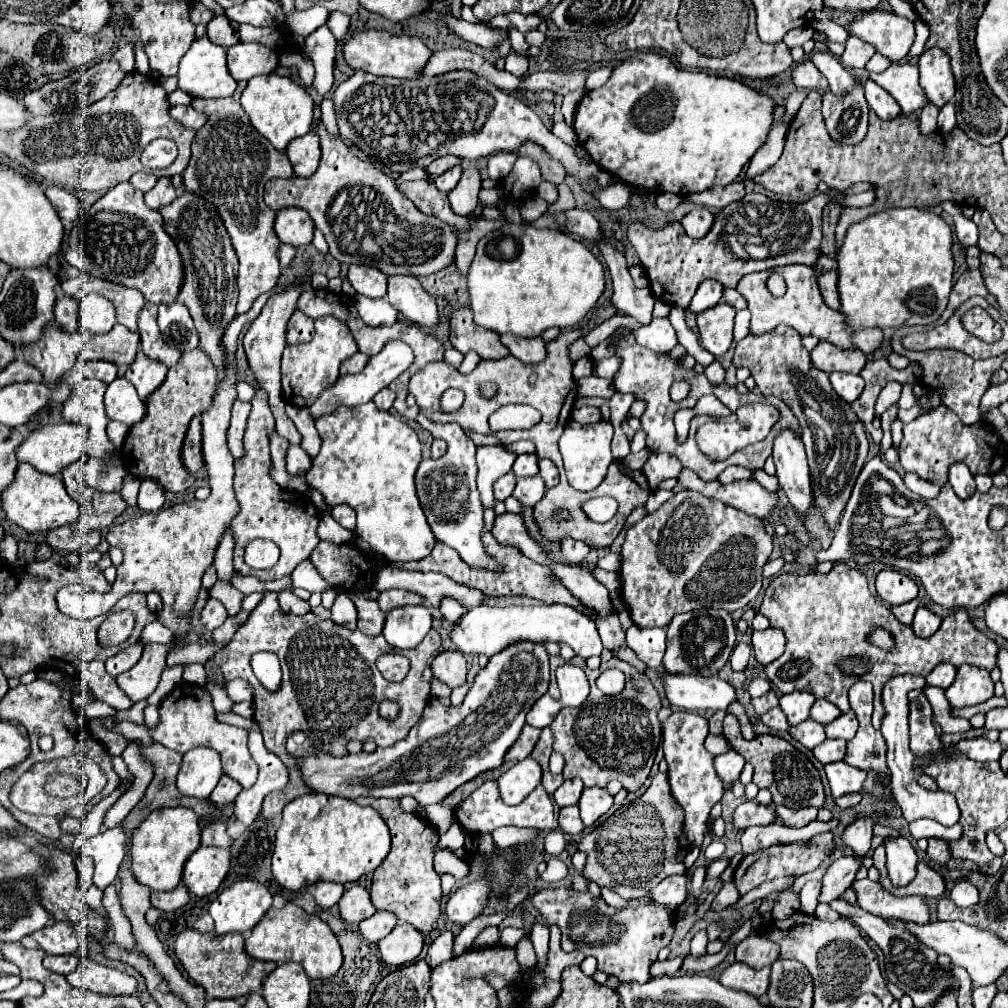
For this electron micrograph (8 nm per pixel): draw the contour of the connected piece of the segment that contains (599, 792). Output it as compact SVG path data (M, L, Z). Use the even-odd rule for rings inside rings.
M600 787L584 789L582 797L578 801L582 823L586 827L594 825L594 821L598 821L612 807L612 803L614 803L614 799L606 789L600 789Z

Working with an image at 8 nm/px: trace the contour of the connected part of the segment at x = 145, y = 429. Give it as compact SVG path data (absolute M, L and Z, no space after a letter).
M200 347L182 353L180 363L168 369L164 383L146 399L146 415L140 423L136 423L124 445L122 445L122 461L128 471L132 471L138 479L156 479L166 491L180 493L194 485L194 477L188 475L180 461L180 447L188 429L188 423L194 415L202 413L210 403L216 391L216 367L200 351Z

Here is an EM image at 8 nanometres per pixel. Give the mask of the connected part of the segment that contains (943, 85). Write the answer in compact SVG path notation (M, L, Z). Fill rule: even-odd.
M932 47L922 53L920 63L920 85L936 107L944 107L954 97L954 75L950 69L948 53L940 47Z

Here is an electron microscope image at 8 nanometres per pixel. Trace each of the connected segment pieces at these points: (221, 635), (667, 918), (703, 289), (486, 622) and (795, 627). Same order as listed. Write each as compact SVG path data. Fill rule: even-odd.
M241 611L234 617L227 617L222 627L218 627L218 629L212 633L212 639L214 639L216 643L228 643L240 625L248 619L249 614L250 612Z
M686 873L684 875L666 877L648 895L652 899L648 905L642 905L638 909L632 909L632 907L616 909L616 907L610 907L604 899L592 897L588 891L580 893L580 891L572 891L572 889L560 887L560 889L542 889L542 891L534 893L532 903L542 913L544 921L548 925L558 925L560 927L560 931L562 931L562 949L564 951L584 951L584 955L592 955L598 961L598 971L614 975L620 981L646 983L650 979L650 967L658 959L658 951L662 947L666 947L670 943L672 935L674 935L674 921L676 921L674 913L688 899Z
M708 279L708 281L700 283L700 287L698 287L698 291L696 291L688 309L694 311L694 313L702 313L708 307L714 307L722 299L722 291L724 291L724 287L718 281Z
M480 605L474 609L464 611L460 623L454 625L450 631L452 643L462 653L484 653L488 657L496 655L504 647L514 641L554 641L554 643L568 643L576 655L588 659L592 655L601 655L604 646L600 639L596 624L590 617L582 615L580 611L568 605L532 605L532 607L488 607Z
M842 563L834 565L826 575L784 573L774 577L766 589L760 613L770 619L772 627L784 631L786 635L784 655L764 667L770 683L782 683L776 685L782 693L810 691L818 699L828 699L844 713L850 709L848 689L856 681L870 681L874 685L871 723L875 729L880 729L884 717L882 687L890 677L904 673L926 677L942 661L952 663L954 667L972 663L988 671L996 667L998 645L972 625L966 609L956 609L942 621L940 629L932 637L920 639L914 635L912 627L902 625L888 607L874 599L862 571ZM876 627L886 629L894 637L894 649L884 651L868 641Z

